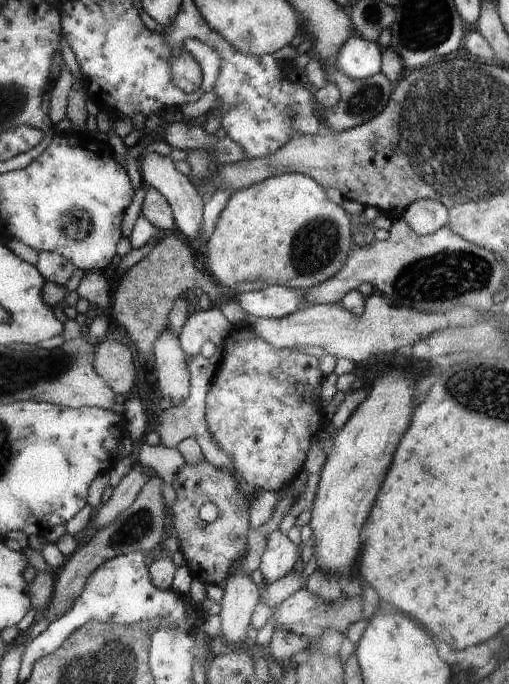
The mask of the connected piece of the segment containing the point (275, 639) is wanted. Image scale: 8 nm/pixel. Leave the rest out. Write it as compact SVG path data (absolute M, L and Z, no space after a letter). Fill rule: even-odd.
M277 629L273 632L267 651L273 660L284 666L292 660L297 652L303 652L310 646L311 640L308 636L298 635L285 629Z

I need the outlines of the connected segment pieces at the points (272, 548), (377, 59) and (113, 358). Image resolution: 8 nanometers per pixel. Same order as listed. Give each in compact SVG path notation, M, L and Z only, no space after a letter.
M273 531L264 552L260 570L265 583L270 584L286 577L290 572L300 568L301 546L297 546L287 538L284 532Z
M351 37L341 49L338 63L345 75L366 79L381 72L382 47L365 37Z
M105 338L97 344L95 370L106 380L116 394L135 393L138 378L135 372L135 356L131 347L121 340Z

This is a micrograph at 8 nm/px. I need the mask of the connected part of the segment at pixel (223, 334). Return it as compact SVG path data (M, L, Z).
M211 306L210 309L189 315L178 337L190 360L191 357L200 355L205 342L210 341L219 346L223 340L227 341L235 327L219 307Z

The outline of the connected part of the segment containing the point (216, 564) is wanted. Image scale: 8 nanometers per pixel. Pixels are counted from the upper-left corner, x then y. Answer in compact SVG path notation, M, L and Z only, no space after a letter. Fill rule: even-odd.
M205 459L197 465L185 465L180 470L173 486L178 494L178 501L169 508L169 512L171 524L176 529L176 536L181 546L180 551L185 556L186 564L199 581L224 587L235 562L247 550L246 538L251 527L249 524L251 520L249 520L249 504L242 494L245 487L240 484L240 489L237 490L237 482L229 471L216 467ZM207 502L212 502L217 506L218 516L203 528L198 520L199 510Z

